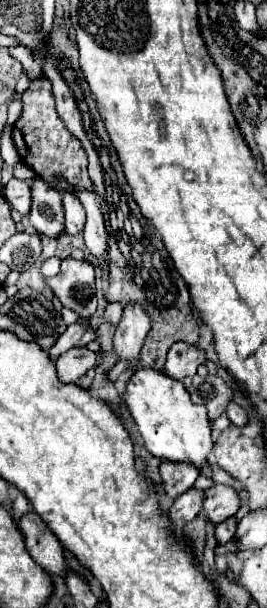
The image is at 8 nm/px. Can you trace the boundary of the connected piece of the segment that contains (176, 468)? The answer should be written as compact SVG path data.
M161 462L159 470L161 470L163 488L165 488L167 496L173 498L173 500L175 500L177 496L181 496L183 492L187 492L187 490L195 484L195 480L197 480L197 476L199 476L197 468L195 468L195 466L189 466L189 464Z

